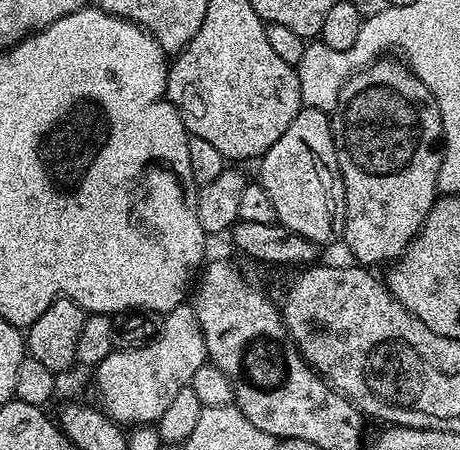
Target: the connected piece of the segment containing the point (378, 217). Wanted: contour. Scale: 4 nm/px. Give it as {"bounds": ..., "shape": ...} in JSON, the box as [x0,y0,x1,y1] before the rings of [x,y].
{"bounds":[330,59,444,265],"shape":[[[383,59],[372,63],[365,70],[357,71],[355,75],[351,75],[344,82],[344,88],[339,91],[336,108],[330,112],[332,140],[336,150],[336,160],[342,177],[342,185],[344,186],[344,238],[342,243],[343,246],[348,246],[349,253],[356,258],[353,260],[360,265],[382,263],[386,259],[388,259],[387,261],[394,261],[408,248],[408,244],[420,232],[421,225],[424,224],[430,209],[437,201],[438,169],[442,169],[442,157],[444,156],[442,113],[438,109],[438,101],[434,97],[434,93],[430,93],[430,89],[412,72],[412,68],[408,66],[407,62],[395,63],[392,59]]]}

